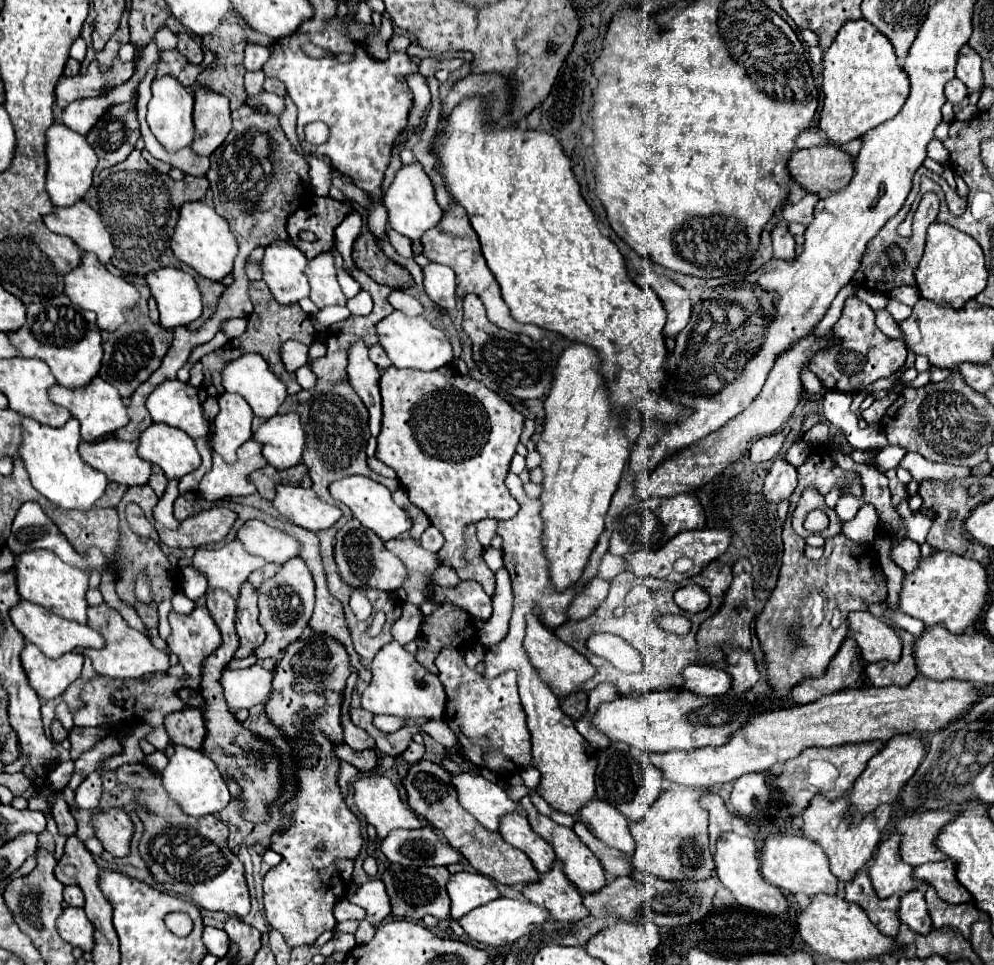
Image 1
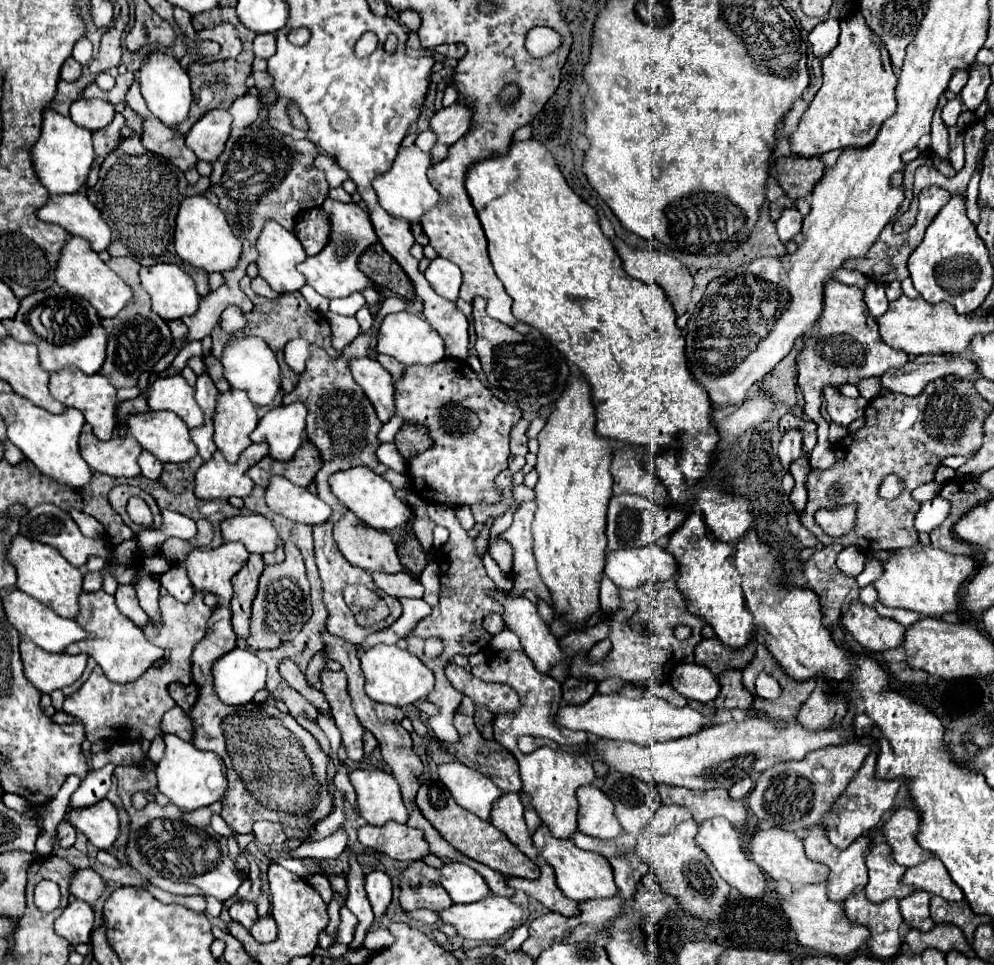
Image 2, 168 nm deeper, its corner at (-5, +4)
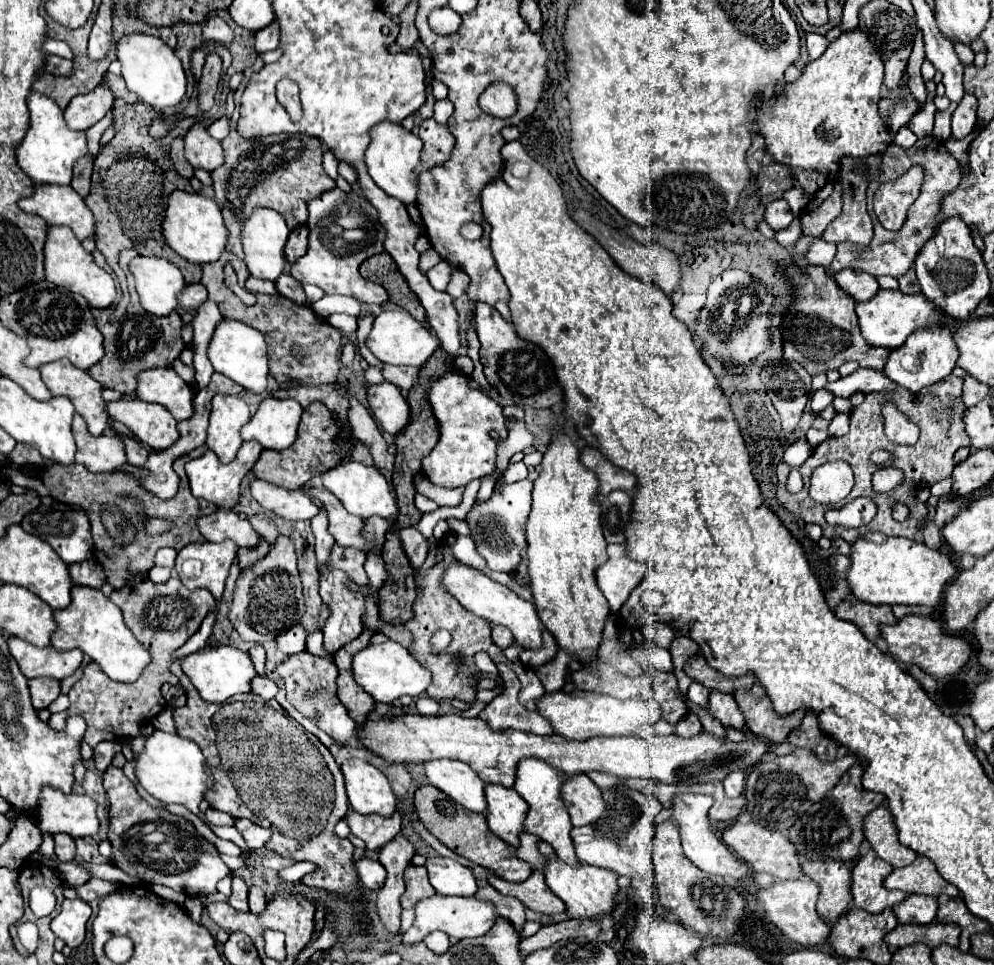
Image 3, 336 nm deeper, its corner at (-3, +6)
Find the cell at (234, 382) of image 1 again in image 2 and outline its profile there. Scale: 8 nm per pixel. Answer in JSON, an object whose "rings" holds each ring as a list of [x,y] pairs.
{"rings":[[[234,337],[226,343],[220,363],[224,367],[224,377],[234,389],[246,391],[248,399],[254,405],[270,405],[274,401],[276,391],[280,389],[280,369],[276,355],[260,337]]]}

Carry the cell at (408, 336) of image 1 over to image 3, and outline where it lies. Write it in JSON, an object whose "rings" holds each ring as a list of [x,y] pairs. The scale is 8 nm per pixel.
{"rings":[[[400,309],[400,311],[382,311],[376,317],[372,331],[366,339],[366,345],[382,363],[412,365],[412,367],[420,369],[438,349],[438,339],[432,335],[430,329],[426,329],[422,323],[418,323],[410,313]]]}

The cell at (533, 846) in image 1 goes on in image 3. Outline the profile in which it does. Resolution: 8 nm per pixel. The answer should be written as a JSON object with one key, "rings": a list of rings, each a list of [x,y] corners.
{"rings":[[[486,785],[488,801],[488,827],[494,835],[504,839],[508,845],[518,849],[520,833],[524,831],[524,819],[528,803],[514,791],[500,785]]]}

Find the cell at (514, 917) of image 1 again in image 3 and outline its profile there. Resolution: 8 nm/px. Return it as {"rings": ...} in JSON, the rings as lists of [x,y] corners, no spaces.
{"rings":[[[434,895],[432,899],[422,899],[416,905],[416,921],[414,925],[402,933],[404,943],[416,943],[422,941],[432,931],[444,931],[454,939],[466,939],[466,937],[482,937],[486,935],[494,923],[496,923],[496,905],[492,901],[482,901],[476,897],[444,897]]]}

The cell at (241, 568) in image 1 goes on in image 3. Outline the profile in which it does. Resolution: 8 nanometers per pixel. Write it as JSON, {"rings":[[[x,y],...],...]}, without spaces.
{"rings":[[[234,541],[186,545],[176,557],[180,581],[188,589],[208,589],[214,599],[220,601],[236,551],[238,545],[234,545]]]}

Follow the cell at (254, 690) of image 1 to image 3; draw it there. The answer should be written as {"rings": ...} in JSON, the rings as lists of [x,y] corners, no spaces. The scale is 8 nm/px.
{"rings":[[[220,645],[218,649],[204,647],[204,649],[192,653],[192,655],[184,657],[182,669],[190,677],[194,687],[198,689],[200,697],[208,703],[224,703],[226,699],[230,699],[236,693],[250,693],[252,691],[250,683],[256,677],[256,669],[254,669],[250,655],[246,651],[240,651],[230,645]]]}

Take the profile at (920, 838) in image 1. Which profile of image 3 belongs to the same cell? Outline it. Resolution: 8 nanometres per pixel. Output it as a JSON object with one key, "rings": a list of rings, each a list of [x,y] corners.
{"rings":[[[880,805],[866,817],[864,835],[878,857],[892,863],[894,867],[906,867],[914,861],[914,857],[918,857],[918,853],[898,841],[896,821],[886,805]]]}

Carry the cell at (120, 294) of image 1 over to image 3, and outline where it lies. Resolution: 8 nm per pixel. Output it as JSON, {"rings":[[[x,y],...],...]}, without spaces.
{"rings":[[[50,227],[44,255],[46,255],[46,261],[44,261],[46,279],[50,283],[82,295],[94,309],[104,309],[114,303],[114,299],[116,299],[114,279],[94,263],[94,257],[82,247],[82,243],[76,239],[76,235],[70,227]]]}

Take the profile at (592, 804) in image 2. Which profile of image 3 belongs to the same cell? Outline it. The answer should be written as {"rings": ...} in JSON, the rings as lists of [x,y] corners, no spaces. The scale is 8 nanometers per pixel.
{"rings":[[[584,773],[572,775],[570,781],[566,781],[562,787],[562,799],[566,801],[574,827],[592,825],[606,811],[602,791]]]}

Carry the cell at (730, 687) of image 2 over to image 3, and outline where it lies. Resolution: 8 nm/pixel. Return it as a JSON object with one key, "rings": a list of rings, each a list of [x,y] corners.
{"rings":[[[712,691],[710,693],[710,703],[708,703],[708,711],[722,721],[722,725],[730,725],[736,729],[744,727],[744,713],[738,707],[736,699],[732,693],[720,693],[720,691]]]}

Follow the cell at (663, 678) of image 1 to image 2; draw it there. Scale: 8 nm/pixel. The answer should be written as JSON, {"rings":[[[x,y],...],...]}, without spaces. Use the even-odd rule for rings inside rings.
{"rings":[[[670,579],[666,583],[658,583],[650,591],[638,591],[638,589],[620,589],[620,597],[624,603],[624,609],[616,615],[608,617],[610,623],[610,641],[612,649],[606,655],[602,663],[588,663],[586,655],[578,655],[572,661],[570,673],[574,677],[588,677],[596,681],[604,681],[606,677],[620,677],[628,683],[632,681],[652,681],[660,677],[668,677],[672,667],[678,665],[686,655],[694,653],[694,647],[700,643],[700,629],[704,623],[700,623],[700,617],[694,617],[686,609],[686,601],[682,593],[676,589],[676,579]],[[686,625],[692,629],[692,635],[686,641],[678,641],[674,637],[674,627]]]}

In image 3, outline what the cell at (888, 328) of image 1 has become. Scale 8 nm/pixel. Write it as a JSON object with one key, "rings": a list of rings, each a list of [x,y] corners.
{"rings":[[[842,269],[834,275],[836,283],[850,293],[852,297],[856,297],[858,301],[870,301],[876,293],[878,293],[878,281],[876,277],[864,273],[864,271],[854,271],[854,269]]]}

